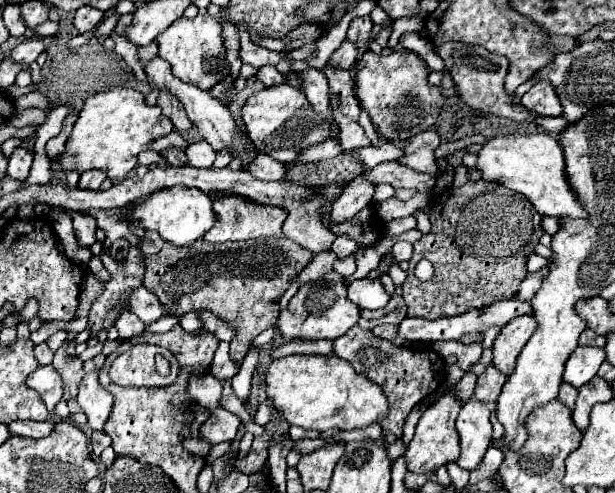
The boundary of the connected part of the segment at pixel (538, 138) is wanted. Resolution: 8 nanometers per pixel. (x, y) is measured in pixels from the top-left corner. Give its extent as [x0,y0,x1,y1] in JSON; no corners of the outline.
[475,135,587,219]

